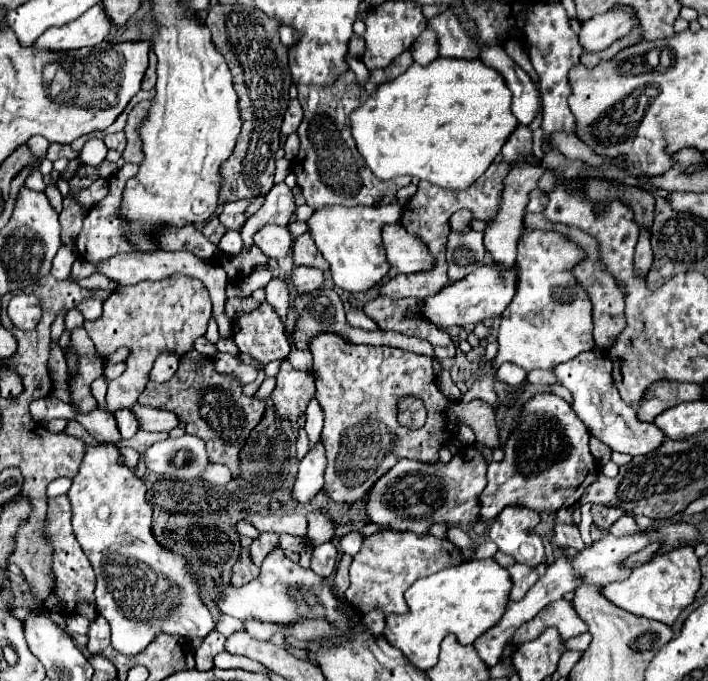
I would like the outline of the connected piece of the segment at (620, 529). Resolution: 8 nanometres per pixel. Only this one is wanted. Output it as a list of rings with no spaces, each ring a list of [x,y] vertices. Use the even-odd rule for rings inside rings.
[[[623,515],[619,521],[615,521],[611,527],[609,527],[609,533],[615,535],[615,537],[621,537],[621,535],[633,535],[633,533],[643,533],[643,529],[637,527],[635,519],[631,515]]]

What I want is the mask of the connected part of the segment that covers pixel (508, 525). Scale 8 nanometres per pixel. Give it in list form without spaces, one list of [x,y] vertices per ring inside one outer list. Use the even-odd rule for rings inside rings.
[[[505,507],[489,527],[491,541],[517,563],[537,567],[545,561],[545,549],[533,527],[539,523],[539,515],[531,509]]]

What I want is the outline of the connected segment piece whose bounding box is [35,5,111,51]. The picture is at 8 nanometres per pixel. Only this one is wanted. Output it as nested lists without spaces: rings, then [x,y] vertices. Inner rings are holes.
[[[95,5],[79,19],[47,29],[35,41],[35,51],[77,51],[81,47],[95,47],[107,37],[109,29],[111,21],[103,5]]]

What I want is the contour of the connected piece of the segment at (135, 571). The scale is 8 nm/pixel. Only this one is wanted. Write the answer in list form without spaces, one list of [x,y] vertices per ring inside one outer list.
[[[113,445],[87,447],[81,469],[73,479],[71,491],[67,493],[73,507],[75,537],[97,575],[95,605],[97,613],[103,615],[111,625],[111,643],[123,655],[137,655],[161,631],[187,639],[207,637],[215,629],[215,623],[207,605],[199,597],[193,569],[179,553],[171,553],[155,541],[151,533],[151,505],[145,499],[145,483],[135,477],[133,469],[119,465],[117,457],[119,451]]]

